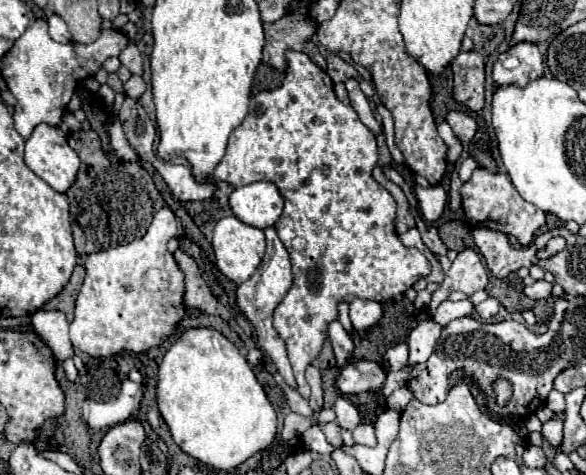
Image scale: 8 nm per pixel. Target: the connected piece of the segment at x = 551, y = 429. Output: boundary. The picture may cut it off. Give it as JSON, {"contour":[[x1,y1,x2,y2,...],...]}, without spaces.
{"contour":[[554,414,548,422,544,422,542,436,544,436,552,446,558,446,558,444,560,444,560,438,562,438,562,418,560,418,558,414]]}

